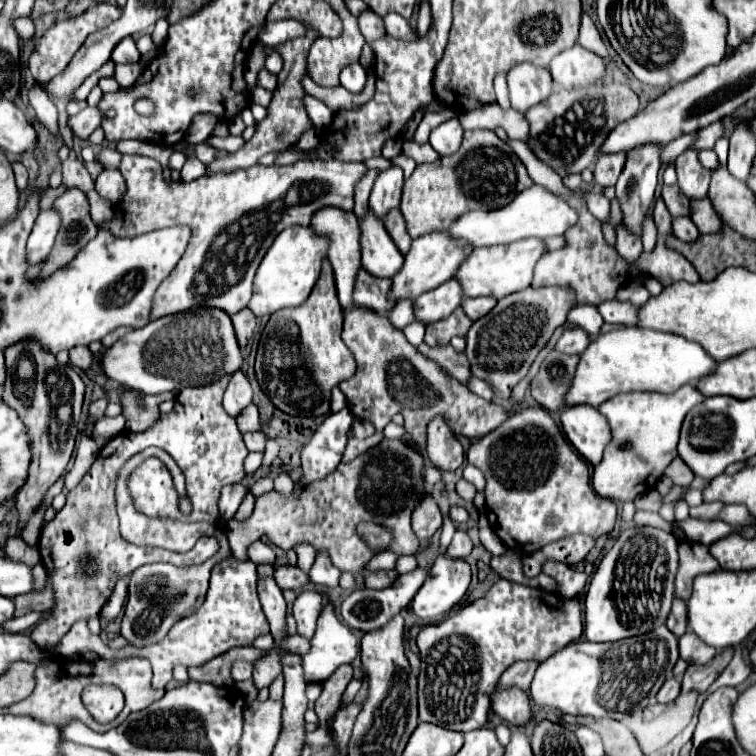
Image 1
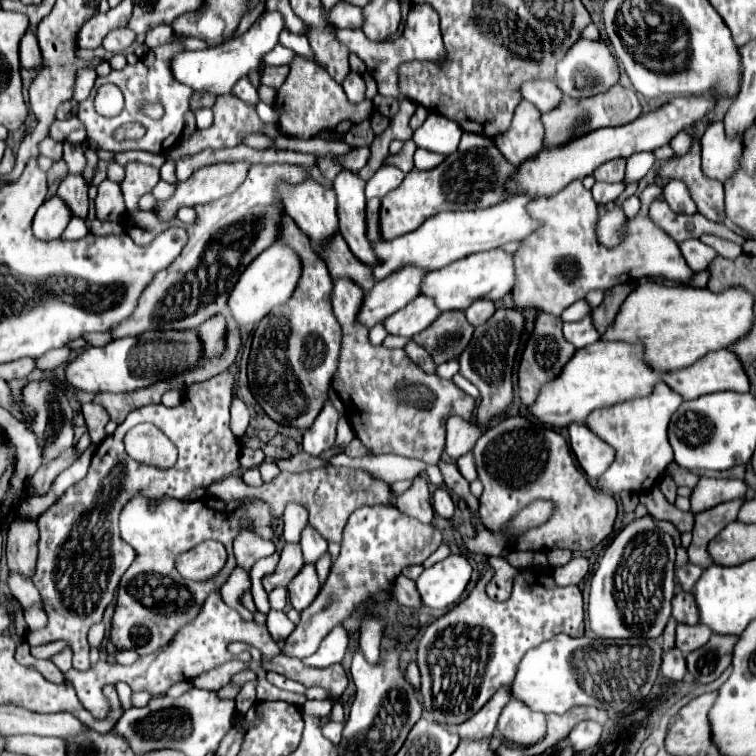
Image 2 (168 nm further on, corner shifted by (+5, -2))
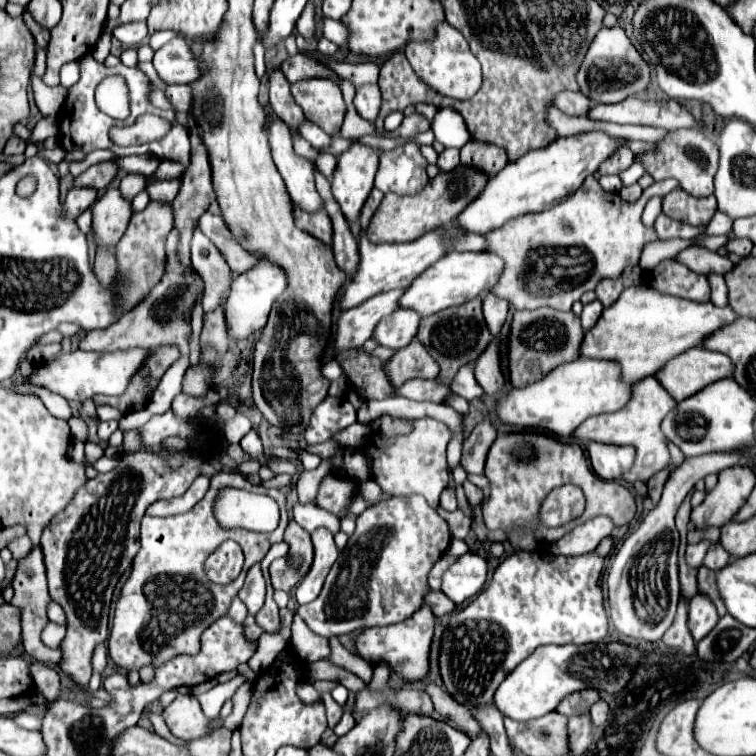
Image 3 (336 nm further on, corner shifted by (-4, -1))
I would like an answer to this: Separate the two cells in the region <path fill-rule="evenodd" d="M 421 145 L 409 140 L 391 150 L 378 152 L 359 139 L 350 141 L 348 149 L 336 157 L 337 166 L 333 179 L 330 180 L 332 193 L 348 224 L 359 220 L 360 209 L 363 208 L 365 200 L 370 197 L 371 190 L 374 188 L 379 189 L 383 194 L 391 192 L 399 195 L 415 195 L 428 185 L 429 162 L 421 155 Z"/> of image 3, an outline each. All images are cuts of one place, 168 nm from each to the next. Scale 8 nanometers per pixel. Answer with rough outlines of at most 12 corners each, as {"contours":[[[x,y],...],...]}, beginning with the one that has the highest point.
{"contours":[[[360,140],[336,157],[331,190],[348,224],[374,189],[379,152]],[[421,145],[379,152],[374,188],[420,193],[430,182]]]}

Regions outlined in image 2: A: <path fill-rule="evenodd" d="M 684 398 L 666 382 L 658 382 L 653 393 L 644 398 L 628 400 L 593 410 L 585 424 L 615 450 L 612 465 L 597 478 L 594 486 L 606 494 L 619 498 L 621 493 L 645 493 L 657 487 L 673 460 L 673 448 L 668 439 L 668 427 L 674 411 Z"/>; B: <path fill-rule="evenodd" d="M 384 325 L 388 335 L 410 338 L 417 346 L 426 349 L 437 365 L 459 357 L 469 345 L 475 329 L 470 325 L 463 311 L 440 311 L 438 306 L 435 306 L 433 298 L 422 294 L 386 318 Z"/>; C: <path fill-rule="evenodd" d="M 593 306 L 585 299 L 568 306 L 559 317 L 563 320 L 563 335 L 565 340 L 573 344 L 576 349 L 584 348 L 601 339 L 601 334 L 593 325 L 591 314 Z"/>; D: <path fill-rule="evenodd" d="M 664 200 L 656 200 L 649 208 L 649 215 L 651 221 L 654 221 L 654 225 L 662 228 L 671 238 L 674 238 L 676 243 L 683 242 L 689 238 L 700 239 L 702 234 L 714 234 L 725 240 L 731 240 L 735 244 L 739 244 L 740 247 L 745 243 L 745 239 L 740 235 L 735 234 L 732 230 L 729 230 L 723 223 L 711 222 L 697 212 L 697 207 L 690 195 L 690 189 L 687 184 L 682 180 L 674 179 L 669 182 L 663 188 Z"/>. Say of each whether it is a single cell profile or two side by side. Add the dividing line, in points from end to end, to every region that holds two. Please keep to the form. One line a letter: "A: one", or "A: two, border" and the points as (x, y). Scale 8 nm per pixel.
A: one
B: two, border (441, 311), (424, 329), (410, 338)
C: two, border (590, 317), (585, 316), (575, 321), (565, 321), (563, 323)
D: two, border (665, 198), (666, 203), (676, 212), (690, 214), (696, 210)

